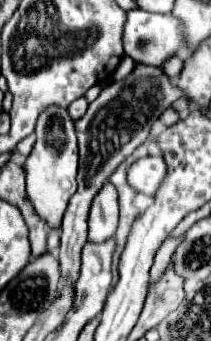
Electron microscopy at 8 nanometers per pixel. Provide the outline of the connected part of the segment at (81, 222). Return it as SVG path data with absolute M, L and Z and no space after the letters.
M135 64L133 72L119 82L111 82L103 88L97 100L93 100L87 112L75 122L75 132L79 140L79 188L71 196L69 208L65 212L65 222L61 228L61 250L59 250L59 266L63 278L77 280L81 266L81 250L87 244L87 216L95 194L113 174L113 170L133 154L137 146L141 146L151 130L151 124L167 110L175 100L179 100L183 92L175 86L163 68L159 66L141 66Z

